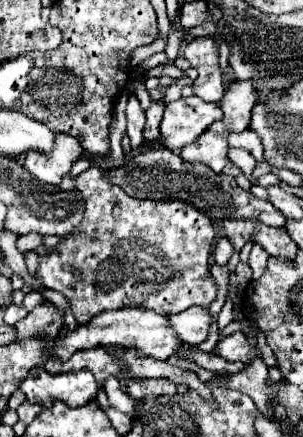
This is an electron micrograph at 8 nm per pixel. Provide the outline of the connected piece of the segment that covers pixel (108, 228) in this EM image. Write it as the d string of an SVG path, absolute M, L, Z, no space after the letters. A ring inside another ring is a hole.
M90 166L86 172L82 172L80 176L76 176L76 186L80 188L82 196L84 196L84 202L86 202L86 214L82 218L82 222L74 228L74 232L66 238L60 240L60 244L52 250L50 256L42 256L40 258L40 264L38 264L38 272L36 272L36 278L46 286L46 288L52 288L60 294L64 294L74 310L74 318L78 324L86 324L88 320L92 320L96 314L100 312L106 312L106 310L120 310L120 308L126 308L126 306L142 306L142 308L154 308L162 314L178 314L190 306L202 306L202 308L208 308L212 304L212 300L216 298L216 282L214 278L210 278L210 272L208 272L208 258L210 258L210 248L212 248L212 242L214 242L214 226L210 222L210 218L206 214L202 214L200 210L196 210L194 206L186 204L186 202L180 202L180 200L138 200L138 198L130 198L128 194L124 194L116 184L110 184L106 180L106 172L102 168L96 168L96 166ZM114 206L120 206L118 212L114 212Z

